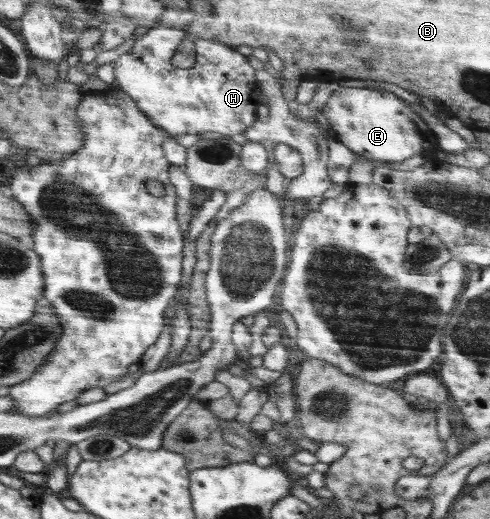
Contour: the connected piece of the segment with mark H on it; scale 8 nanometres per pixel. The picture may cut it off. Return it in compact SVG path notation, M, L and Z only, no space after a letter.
M184 27L150 28L140 39L136 40L130 51L112 61L115 82L123 92L133 98L140 110L147 113L152 123L166 131L165 138L174 140L175 137L181 135L200 136L207 131L215 131L230 137L242 134L255 122L256 108L261 97L261 88L254 77L255 69L235 47L220 43L220 41L202 38L194 41L196 60L193 67L185 69L174 67L171 64L172 57L178 45L184 41L184 37L186 37Z

